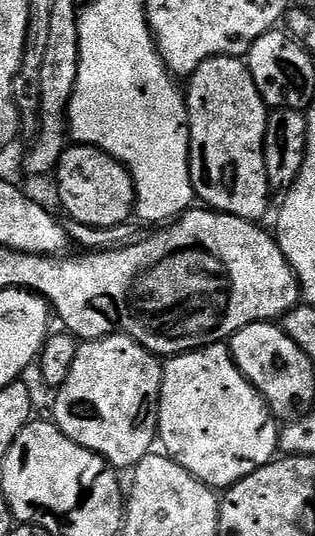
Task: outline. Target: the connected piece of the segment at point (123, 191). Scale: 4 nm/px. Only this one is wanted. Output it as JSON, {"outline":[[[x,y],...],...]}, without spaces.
{"outline":[[[82,145],[68,146],[59,158],[58,175],[59,199],[67,210],[67,219],[76,219],[90,227],[108,227],[128,222],[135,215],[135,183],[131,179],[131,174],[127,172],[127,166],[117,162],[112,155],[107,155],[101,149]]]}

